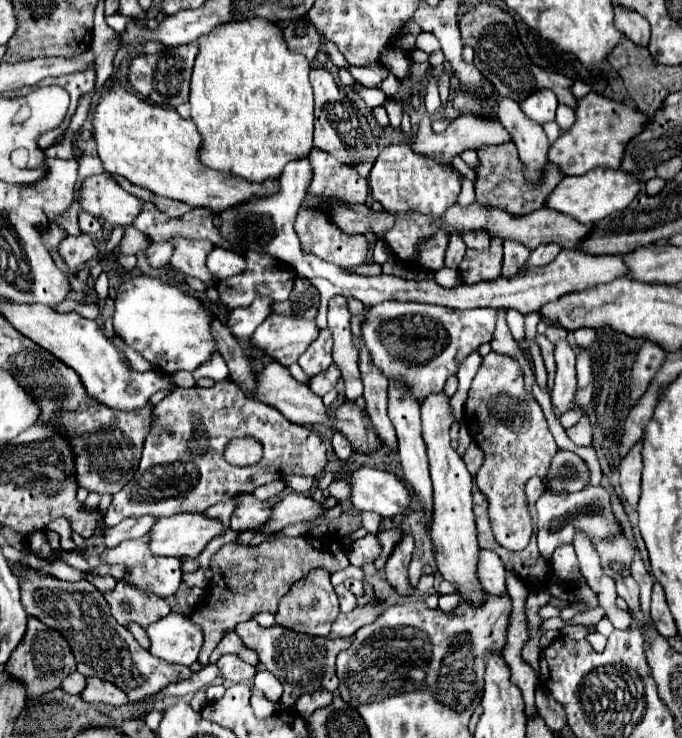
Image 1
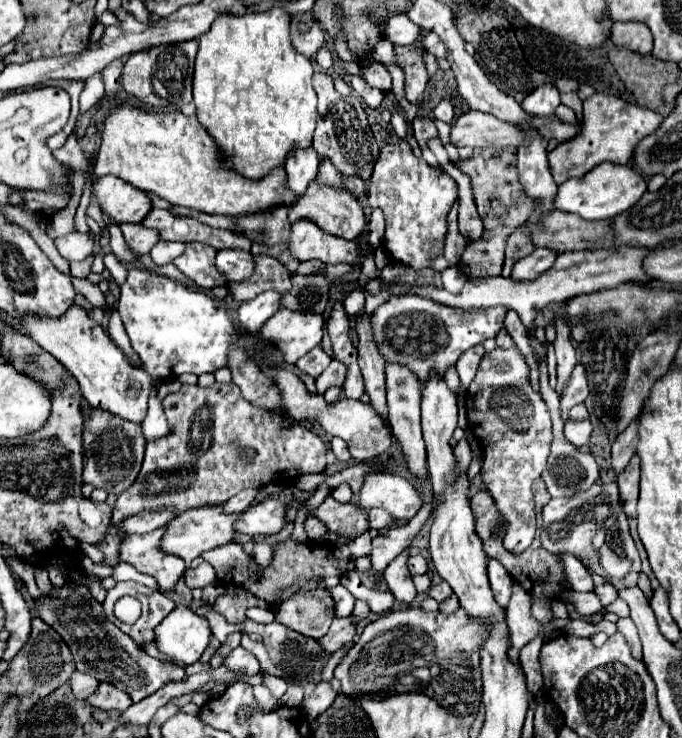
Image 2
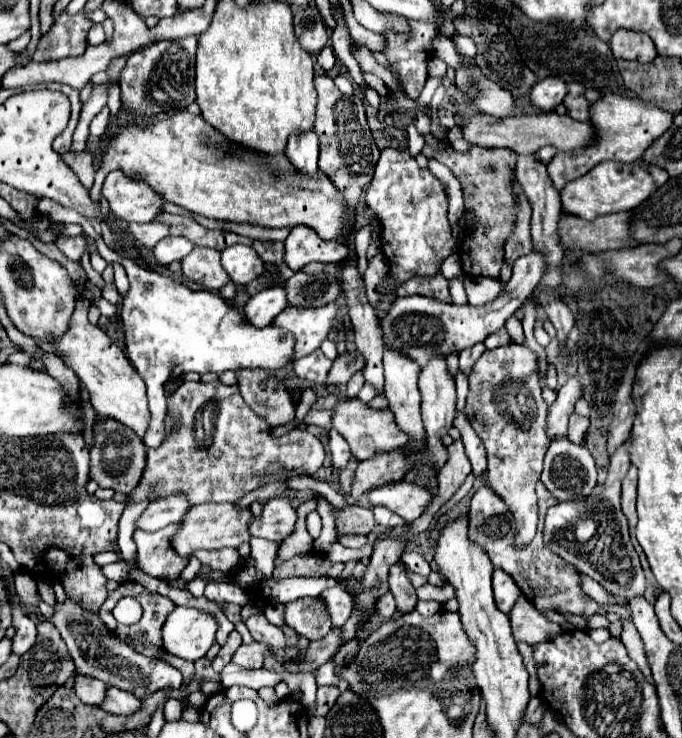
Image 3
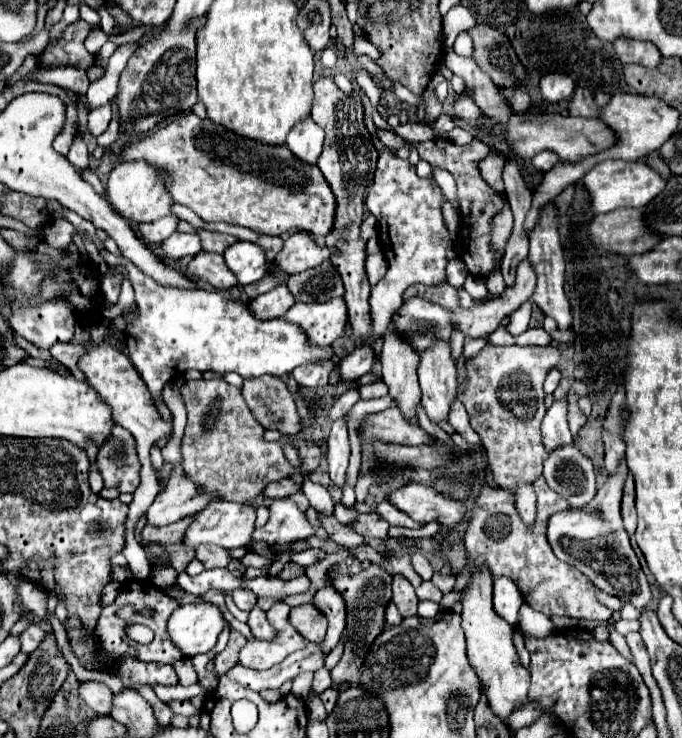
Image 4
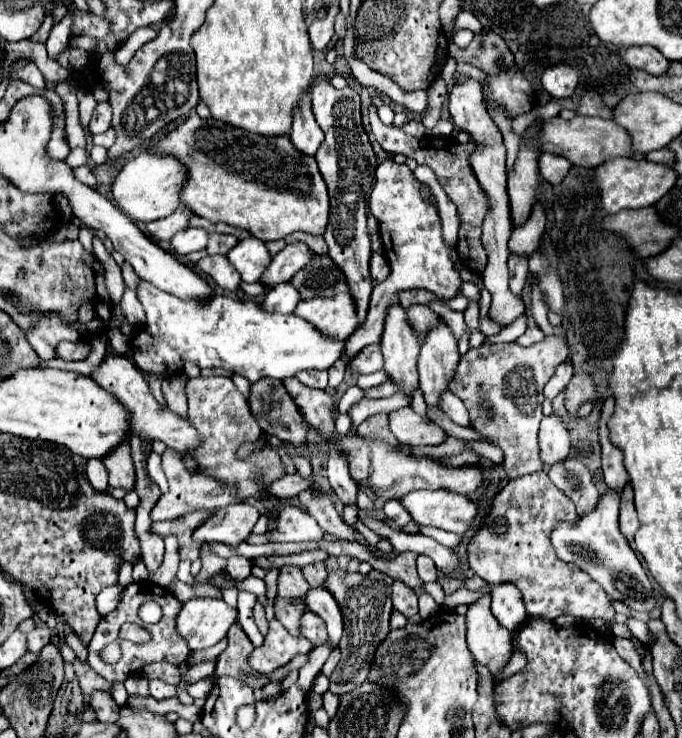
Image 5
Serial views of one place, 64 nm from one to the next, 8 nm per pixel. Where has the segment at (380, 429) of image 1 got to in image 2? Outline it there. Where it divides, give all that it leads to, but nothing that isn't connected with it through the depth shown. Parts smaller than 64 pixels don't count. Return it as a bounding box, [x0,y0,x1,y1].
[356,310,386,418]

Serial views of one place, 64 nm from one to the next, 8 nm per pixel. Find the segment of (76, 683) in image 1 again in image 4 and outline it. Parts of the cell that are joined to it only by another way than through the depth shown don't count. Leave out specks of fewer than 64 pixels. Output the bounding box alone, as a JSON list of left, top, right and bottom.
[80,682,112,716]

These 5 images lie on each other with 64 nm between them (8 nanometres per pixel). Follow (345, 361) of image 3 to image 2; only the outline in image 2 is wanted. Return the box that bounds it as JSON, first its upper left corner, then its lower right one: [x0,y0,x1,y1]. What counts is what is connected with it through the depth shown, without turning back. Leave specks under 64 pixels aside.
[316,360,346,394]

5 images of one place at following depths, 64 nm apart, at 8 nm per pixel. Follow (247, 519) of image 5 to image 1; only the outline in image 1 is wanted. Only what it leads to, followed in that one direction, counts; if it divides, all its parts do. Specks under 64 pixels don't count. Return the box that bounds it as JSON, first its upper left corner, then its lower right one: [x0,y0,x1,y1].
[150,512,224,558]

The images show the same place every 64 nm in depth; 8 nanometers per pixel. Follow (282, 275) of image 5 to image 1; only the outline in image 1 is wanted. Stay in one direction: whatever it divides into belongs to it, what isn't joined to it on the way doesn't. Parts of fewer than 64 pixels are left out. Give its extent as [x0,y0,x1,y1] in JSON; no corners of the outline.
[294,206,368,266]

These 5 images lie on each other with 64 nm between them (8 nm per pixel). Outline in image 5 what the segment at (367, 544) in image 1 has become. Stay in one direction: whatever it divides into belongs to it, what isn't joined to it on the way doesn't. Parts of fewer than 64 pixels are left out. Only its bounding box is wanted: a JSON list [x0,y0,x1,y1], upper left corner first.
[298,490,356,540]

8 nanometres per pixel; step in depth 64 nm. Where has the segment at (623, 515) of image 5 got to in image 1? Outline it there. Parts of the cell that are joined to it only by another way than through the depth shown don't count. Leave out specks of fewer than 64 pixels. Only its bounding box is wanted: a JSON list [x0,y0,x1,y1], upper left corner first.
[620,444,642,508]

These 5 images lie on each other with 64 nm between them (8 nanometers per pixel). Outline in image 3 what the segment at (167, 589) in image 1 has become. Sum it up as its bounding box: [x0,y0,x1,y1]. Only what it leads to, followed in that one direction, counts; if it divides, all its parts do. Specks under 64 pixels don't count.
[134,524,190,582]

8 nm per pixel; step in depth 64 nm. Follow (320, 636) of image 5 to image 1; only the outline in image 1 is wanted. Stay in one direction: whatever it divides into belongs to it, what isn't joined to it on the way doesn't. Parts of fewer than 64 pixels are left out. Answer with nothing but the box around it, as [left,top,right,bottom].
[276,570,338,636]

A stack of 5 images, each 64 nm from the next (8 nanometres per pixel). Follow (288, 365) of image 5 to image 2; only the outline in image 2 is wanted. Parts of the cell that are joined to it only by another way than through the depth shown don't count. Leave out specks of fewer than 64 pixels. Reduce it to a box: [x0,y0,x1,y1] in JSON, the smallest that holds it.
[118,264,276,442]

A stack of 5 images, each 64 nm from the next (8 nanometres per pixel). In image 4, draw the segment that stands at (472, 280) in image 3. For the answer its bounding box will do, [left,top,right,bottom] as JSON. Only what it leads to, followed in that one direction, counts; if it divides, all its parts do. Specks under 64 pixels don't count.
[464,276,488,300]

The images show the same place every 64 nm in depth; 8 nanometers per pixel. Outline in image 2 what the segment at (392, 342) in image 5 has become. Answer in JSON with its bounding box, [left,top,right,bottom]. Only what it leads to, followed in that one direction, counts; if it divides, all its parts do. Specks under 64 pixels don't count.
[386,364,426,476]

